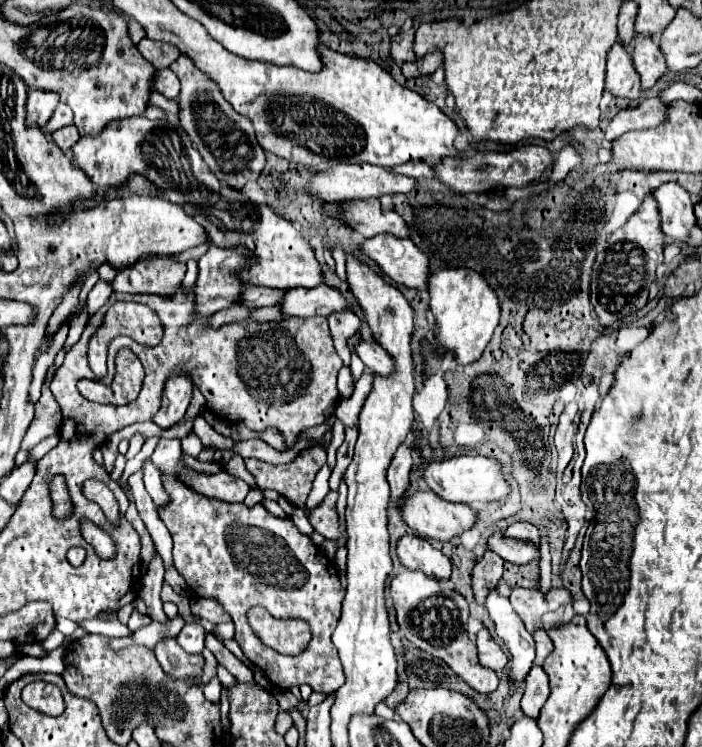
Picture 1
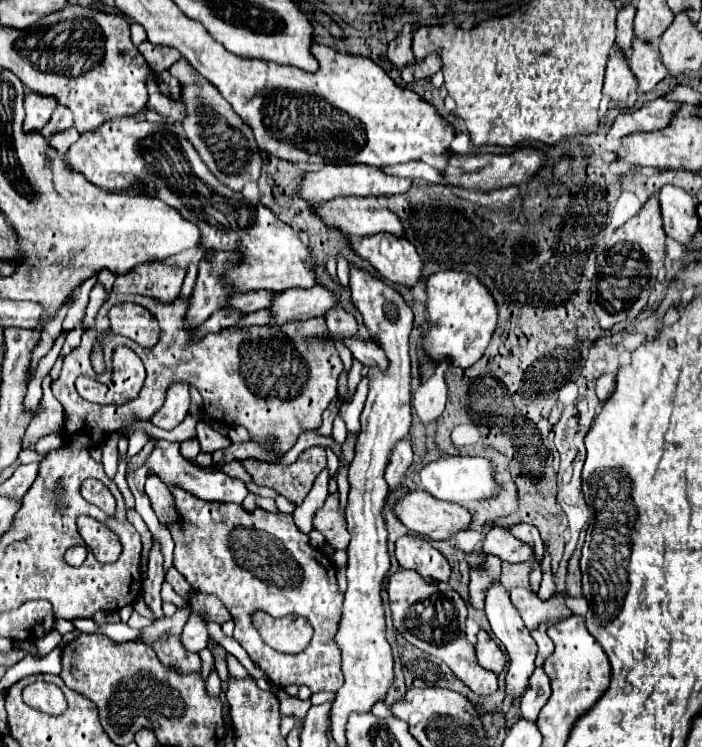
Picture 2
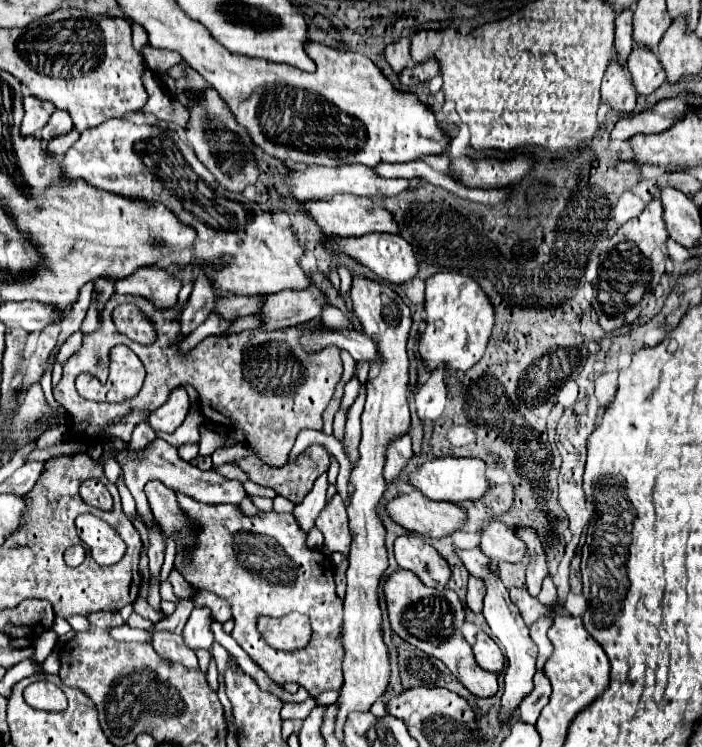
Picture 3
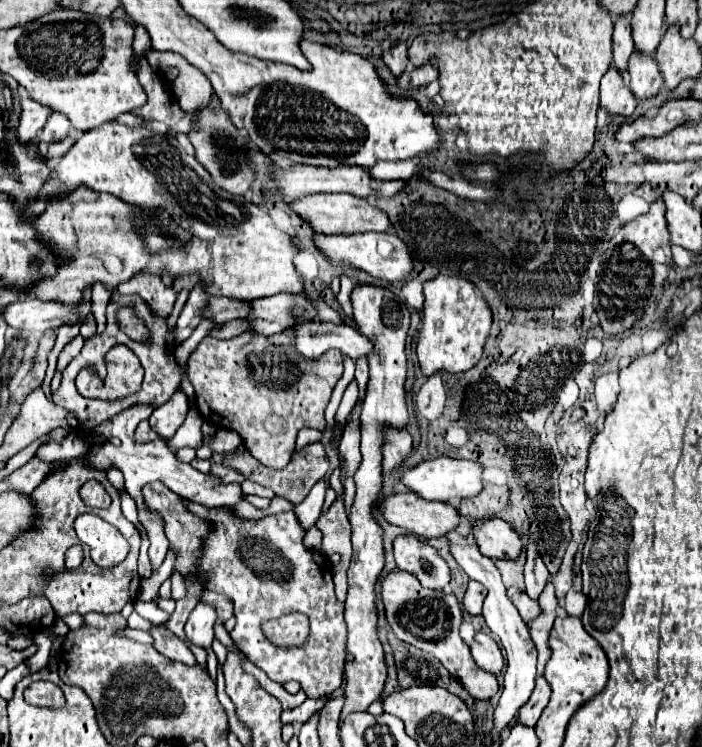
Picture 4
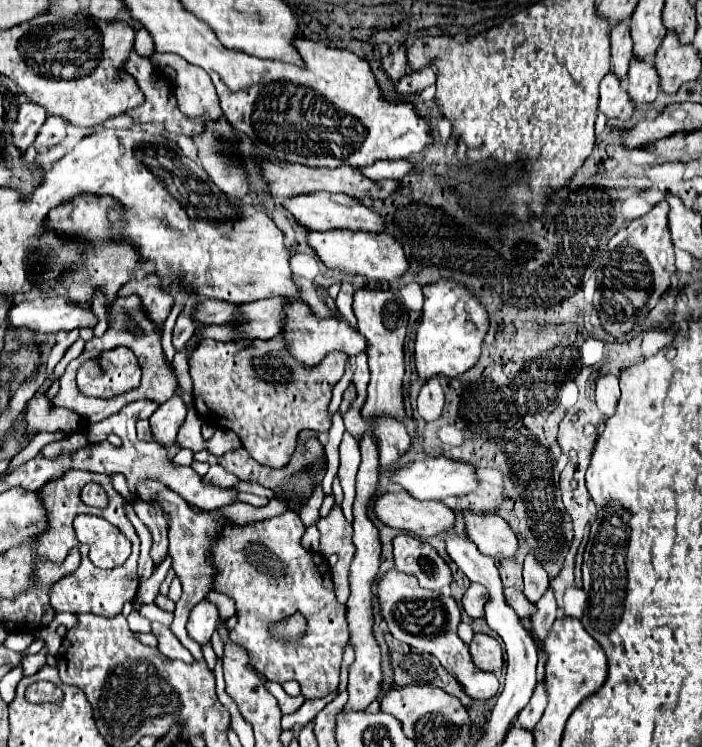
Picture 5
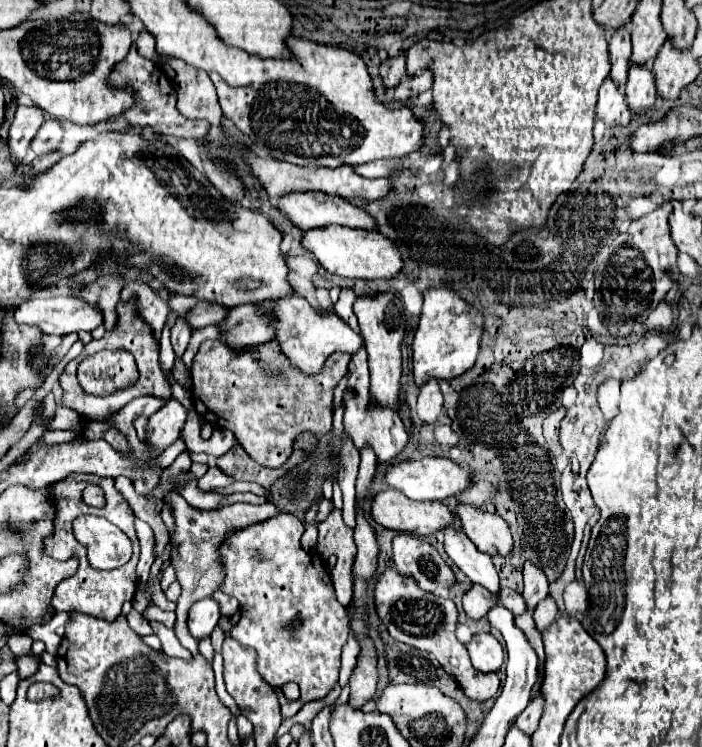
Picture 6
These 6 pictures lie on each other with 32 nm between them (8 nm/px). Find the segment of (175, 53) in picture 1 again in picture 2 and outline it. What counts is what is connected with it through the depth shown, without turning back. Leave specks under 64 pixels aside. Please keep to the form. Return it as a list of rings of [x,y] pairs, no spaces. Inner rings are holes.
[[[144,40],[138,46],[138,50],[146,58],[146,62],[154,70],[154,74],[160,74],[162,70],[170,68],[176,60],[180,60],[180,52],[176,52],[174,48],[162,48],[162,46],[156,46],[156,44],[148,42],[148,40]]]

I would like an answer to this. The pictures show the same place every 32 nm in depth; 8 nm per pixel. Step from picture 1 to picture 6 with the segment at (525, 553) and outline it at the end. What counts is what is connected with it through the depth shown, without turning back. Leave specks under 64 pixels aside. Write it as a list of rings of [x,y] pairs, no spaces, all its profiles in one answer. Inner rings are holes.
[[[458,504],[454,510],[460,520],[464,534],[476,544],[476,548],[490,556],[510,556],[514,550],[514,540],[508,524],[498,514],[480,512],[472,506]]]

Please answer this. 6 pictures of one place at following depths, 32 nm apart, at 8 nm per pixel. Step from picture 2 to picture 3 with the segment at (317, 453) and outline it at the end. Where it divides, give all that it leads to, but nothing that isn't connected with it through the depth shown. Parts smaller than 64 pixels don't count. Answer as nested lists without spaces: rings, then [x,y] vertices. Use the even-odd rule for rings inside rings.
[[[310,446],[310,448],[306,448],[306,450],[296,458],[296,462],[286,464],[286,466],[280,466],[280,468],[262,464],[256,456],[250,456],[250,458],[244,458],[244,460],[236,460],[236,464],[248,474],[248,478],[250,478],[252,482],[256,482],[256,484],[260,484],[260,486],[268,486],[268,488],[276,490],[278,494],[282,494],[284,498],[288,498],[290,502],[298,504],[298,502],[302,502],[302,498],[310,492],[314,480],[316,480],[322,472],[328,470],[330,460],[328,460],[328,452],[326,452],[324,446]]]

